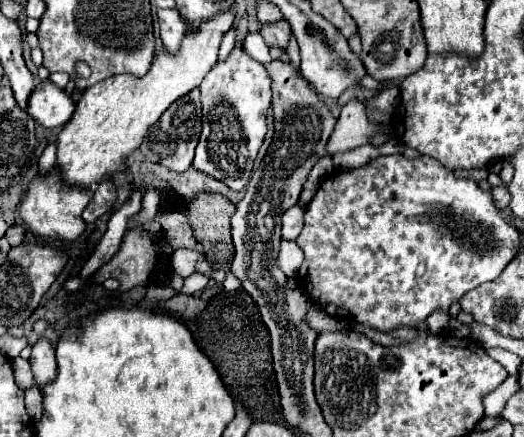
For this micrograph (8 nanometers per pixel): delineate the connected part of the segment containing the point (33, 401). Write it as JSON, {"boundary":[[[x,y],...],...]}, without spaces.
{"boundary":[[[27,389],[25,391],[25,407],[27,407],[27,411],[29,411],[29,415],[35,419],[35,421],[39,421],[41,419],[41,415],[43,415],[43,403],[41,403],[41,393],[37,391],[37,389]]]}

